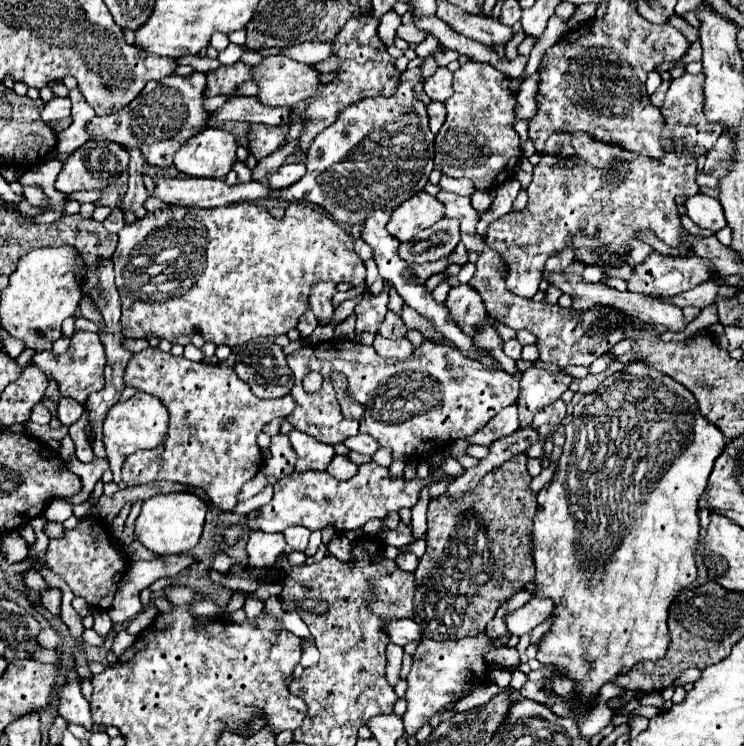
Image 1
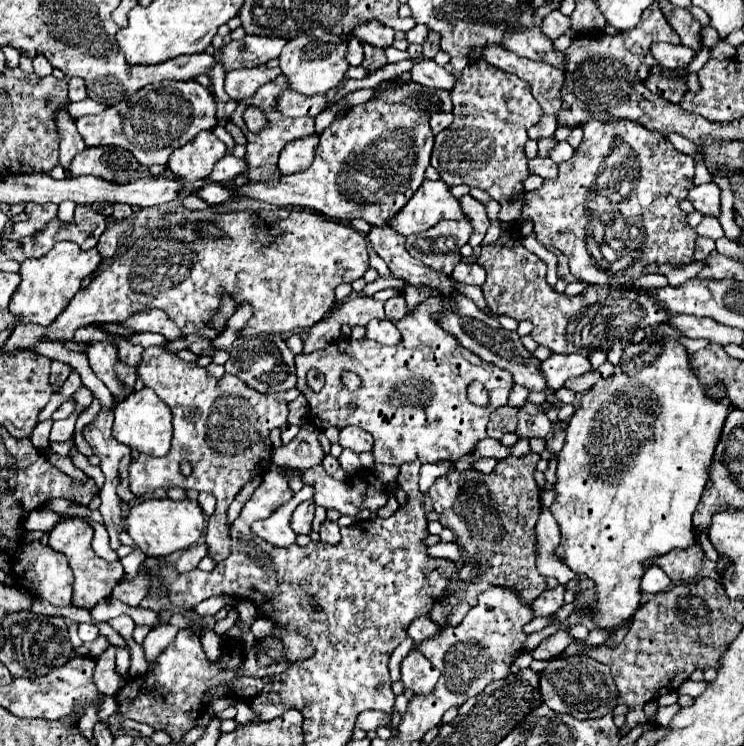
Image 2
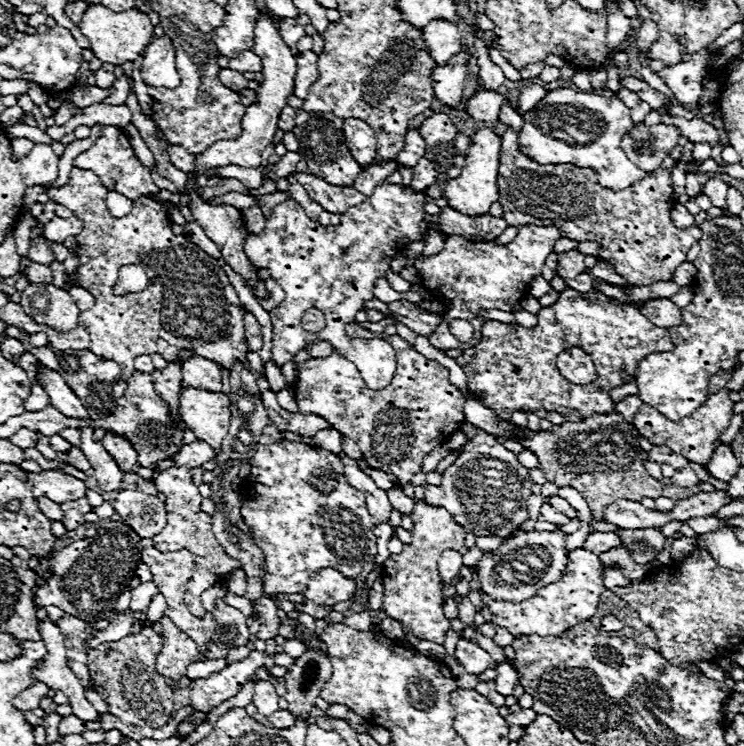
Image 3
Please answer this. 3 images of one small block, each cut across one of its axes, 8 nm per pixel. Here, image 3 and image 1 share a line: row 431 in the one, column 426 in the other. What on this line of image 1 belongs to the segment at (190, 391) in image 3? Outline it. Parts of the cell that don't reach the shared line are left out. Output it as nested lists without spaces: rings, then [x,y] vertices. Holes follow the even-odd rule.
[[[418,192],[404,204],[400,204],[396,212],[392,212],[386,228],[400,242],[406,242],[420,230],[430,228],[442,218],[444,218],[444,204],[436,200],[436,196],[430,196],[428,192]]]

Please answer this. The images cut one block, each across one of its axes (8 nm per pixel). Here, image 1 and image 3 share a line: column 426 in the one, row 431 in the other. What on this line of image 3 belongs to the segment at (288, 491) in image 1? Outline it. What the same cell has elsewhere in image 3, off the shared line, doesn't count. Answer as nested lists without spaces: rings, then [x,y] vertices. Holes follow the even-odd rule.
[[[478,430],[462,448],[458,460],[444,470],[442,484],[424,484],[424,500],[446,508],[450,516],[474,536],[508,536],[528,520],[526,500],[530,496],[530,486],[528,468],[516,462],[516,454],[498,444],[488,432]]]

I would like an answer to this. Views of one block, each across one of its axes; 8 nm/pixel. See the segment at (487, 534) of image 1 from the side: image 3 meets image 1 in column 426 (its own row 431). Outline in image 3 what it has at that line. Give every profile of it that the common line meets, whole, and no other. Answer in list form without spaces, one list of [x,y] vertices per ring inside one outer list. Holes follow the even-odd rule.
[[[612,412],[608,416],[590,416],[588,420],[580,422],[564,422],[560,426],[552,426],[548,432],[532,432],[526,440],[522,440],[520,436],[514,438],[514,442],[536,452],[536,458],[540,460],[540,470],[546,474],[548,482],[556,486],[576,488],[588,502],[594,518],[600,514],[600,520],[604,508],[616,500],[640,502],[642,498],[660,496],[684,500],[700,492],[698,486],[664,486],[662,482],[648,476],[648,472],[644,470],[644,450],[640,448],[638,440],[640,434],[636,432],[636,428],[626,422],[618,412]]]

